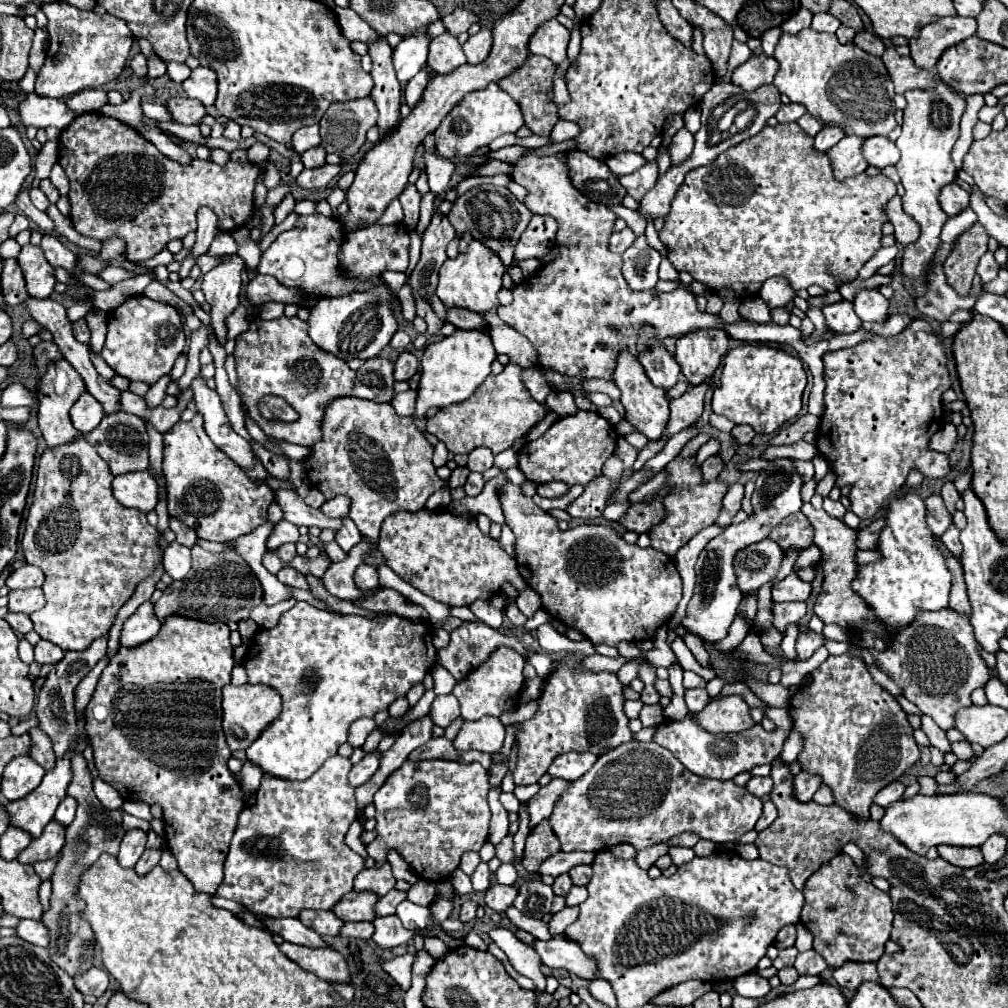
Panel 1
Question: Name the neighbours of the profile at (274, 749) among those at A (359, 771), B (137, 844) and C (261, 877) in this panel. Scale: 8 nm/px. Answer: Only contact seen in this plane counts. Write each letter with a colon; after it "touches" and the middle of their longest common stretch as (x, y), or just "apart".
A: apart
B: apart
C: touches (300, 780)

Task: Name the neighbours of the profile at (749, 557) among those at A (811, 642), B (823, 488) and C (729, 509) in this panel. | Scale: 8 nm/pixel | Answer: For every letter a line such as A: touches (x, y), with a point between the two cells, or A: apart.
A: apart
B: apart
C: apart

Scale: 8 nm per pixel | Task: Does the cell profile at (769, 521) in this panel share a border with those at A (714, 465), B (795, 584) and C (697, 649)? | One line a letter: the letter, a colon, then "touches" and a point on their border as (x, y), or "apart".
A: apart
B: apart
C: touches (696, 635)

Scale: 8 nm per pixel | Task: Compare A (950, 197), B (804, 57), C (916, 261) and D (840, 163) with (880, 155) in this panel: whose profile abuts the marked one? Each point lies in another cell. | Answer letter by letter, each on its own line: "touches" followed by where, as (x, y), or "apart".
A: apart
B: touches (875, 135)
C: touches (899, 153)
D: touches (862, 153)

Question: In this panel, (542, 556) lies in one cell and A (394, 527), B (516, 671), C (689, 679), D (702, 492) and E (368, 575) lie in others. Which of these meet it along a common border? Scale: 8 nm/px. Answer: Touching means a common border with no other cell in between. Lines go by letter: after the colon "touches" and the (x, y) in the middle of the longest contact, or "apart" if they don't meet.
A: touches (519, 572)
B: apart
C: apart
D: touches (662, 551)
E: apart

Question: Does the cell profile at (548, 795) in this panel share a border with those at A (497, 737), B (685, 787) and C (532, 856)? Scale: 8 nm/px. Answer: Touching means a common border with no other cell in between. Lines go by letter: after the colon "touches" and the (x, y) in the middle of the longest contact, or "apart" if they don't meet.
A: apart
B: touches (557, 800)
C: touches (539, 822)

